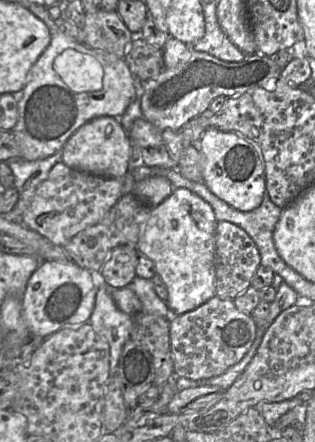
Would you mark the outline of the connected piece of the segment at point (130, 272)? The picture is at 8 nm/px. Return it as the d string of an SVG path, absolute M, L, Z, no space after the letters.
M133 245L115 247L101 268L105 282L113 288L130 285L136 276L139 256L137 247Z

